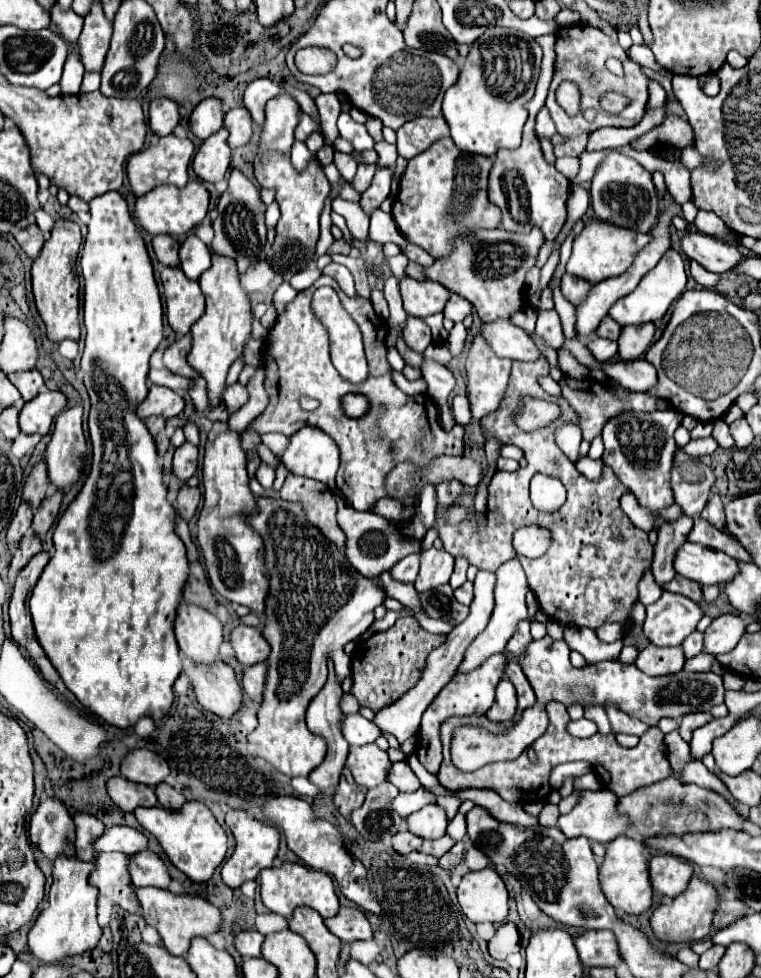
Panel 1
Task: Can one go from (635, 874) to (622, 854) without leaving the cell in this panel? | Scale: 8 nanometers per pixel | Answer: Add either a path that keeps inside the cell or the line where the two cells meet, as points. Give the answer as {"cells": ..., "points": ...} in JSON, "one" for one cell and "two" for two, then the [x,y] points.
{"cells":"one","points":[[624,865]]}

